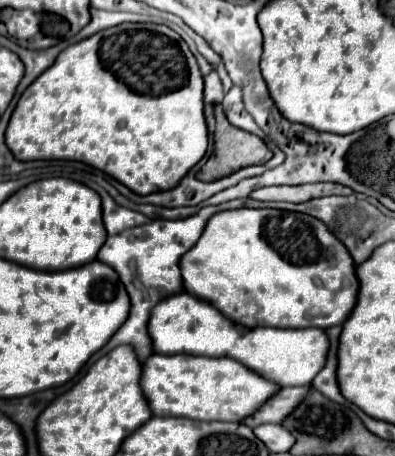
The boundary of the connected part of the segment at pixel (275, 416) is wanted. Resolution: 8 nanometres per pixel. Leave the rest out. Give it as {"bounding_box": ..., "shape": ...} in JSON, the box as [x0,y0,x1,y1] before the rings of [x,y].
{"bounding_box":[243,386,311,428],"shape":[[[297,386],[297,388],[281,388],[255,416],[247,418],[243,424],[255,428],[259,424],[281,424],[283,418],[287,418],[287,414],[291,414],[291,410],[295,406],[299,406],[299,402],[303,400],[303,394],[307,394],[307,390],[311,390],[311,386]]]}

